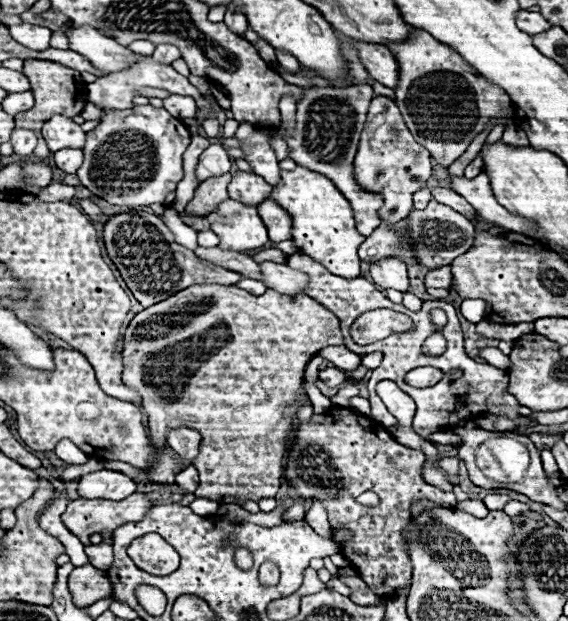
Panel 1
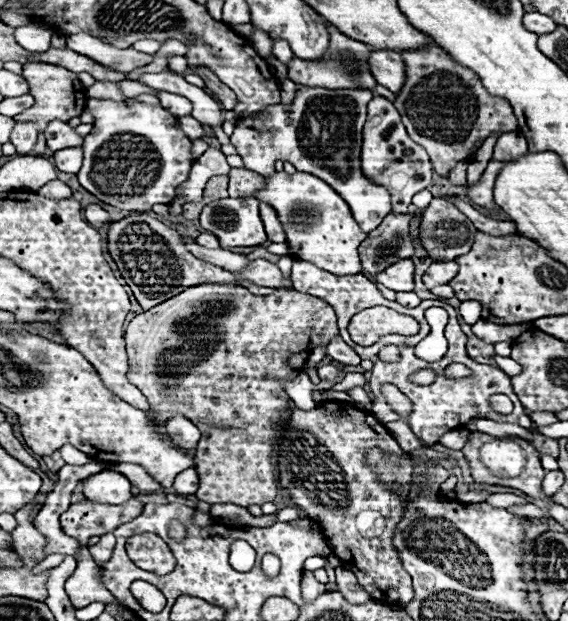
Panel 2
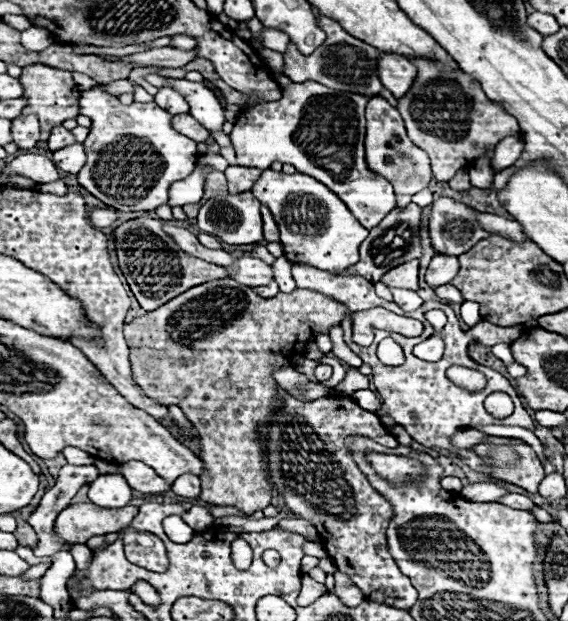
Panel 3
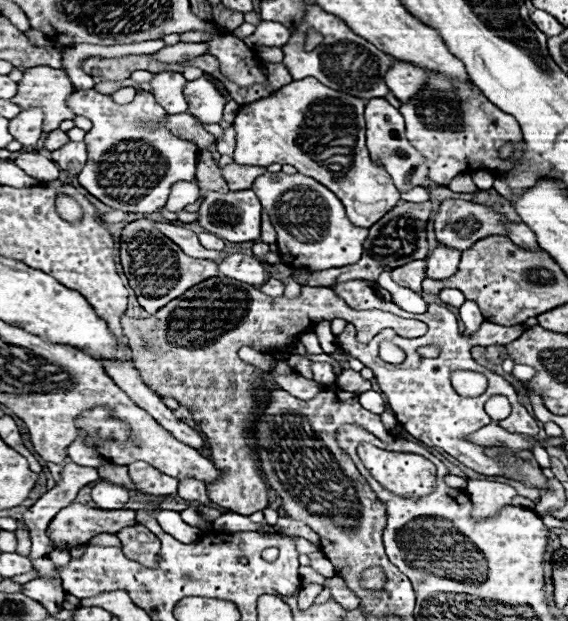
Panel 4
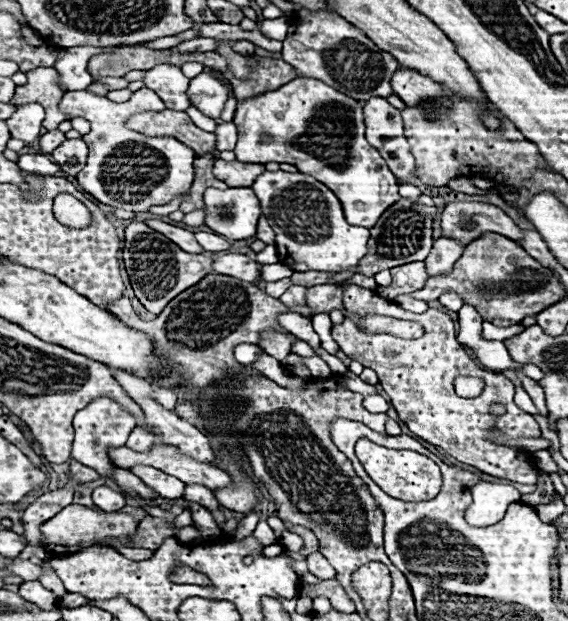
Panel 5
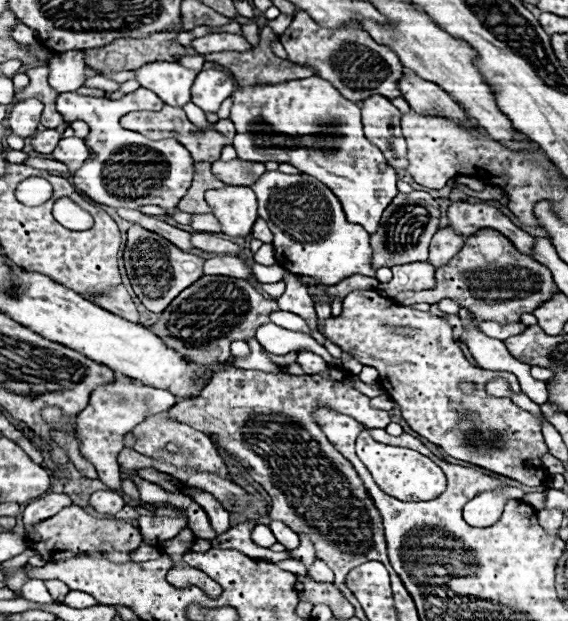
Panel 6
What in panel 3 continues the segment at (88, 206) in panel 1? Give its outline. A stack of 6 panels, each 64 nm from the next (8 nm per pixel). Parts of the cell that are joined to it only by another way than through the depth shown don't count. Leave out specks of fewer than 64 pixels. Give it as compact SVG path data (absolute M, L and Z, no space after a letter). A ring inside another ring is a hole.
M96 208L93 209L89 214L90 221L94 224L97 228L104 228L109 227L118 220L118 212L111 208L109 209L100 209Z

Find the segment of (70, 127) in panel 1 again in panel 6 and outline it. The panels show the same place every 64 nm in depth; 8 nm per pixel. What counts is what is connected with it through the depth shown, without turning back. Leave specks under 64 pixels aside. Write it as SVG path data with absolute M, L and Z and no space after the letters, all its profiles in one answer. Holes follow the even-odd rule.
M38 130L38 132L34 132L34 136L30 136L30 146L38 154L50 154L60 138L62 138L62 134L58 134L56 130Z

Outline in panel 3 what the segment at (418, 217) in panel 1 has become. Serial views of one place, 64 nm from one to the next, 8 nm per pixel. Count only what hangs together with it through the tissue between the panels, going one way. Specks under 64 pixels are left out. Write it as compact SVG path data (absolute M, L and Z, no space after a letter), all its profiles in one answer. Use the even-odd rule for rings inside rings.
M452 198L434 200L428 230L434 250L454 256L468 252L478 240L490 236L476 220L476 210Z

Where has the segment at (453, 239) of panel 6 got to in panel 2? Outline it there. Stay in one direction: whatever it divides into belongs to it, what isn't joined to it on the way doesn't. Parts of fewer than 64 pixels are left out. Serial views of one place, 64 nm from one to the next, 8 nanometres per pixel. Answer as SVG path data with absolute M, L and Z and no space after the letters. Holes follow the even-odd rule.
M448 260L448 262L432 262L430 268L426 270L426 274L422 276L424 284L428 288L434 288L434 286L442 286L442 284L448 284L458 272L458 264L454 260Z

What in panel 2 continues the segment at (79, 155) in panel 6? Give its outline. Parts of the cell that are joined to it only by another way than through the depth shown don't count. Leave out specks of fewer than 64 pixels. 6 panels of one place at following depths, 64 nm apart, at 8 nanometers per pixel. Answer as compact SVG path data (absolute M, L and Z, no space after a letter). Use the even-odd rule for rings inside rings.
M74 146L74 148L58 150L54 152L54 162L60 172L78 174L78 168L82 168L82 148Z

